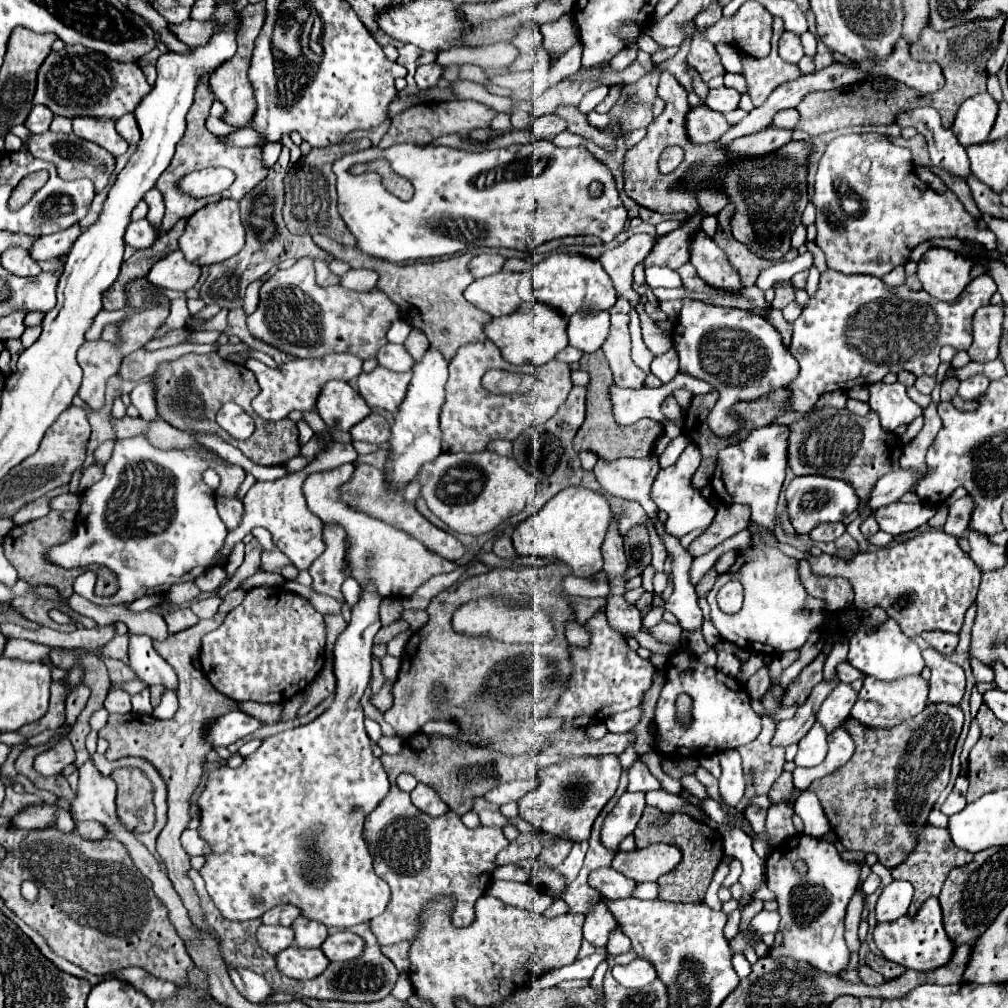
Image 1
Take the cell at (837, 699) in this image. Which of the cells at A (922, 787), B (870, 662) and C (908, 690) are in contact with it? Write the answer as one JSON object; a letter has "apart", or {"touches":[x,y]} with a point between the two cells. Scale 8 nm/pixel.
{"A":{"touches":[843,721]},"B":"apart","C":{"touches":[853,704]}}

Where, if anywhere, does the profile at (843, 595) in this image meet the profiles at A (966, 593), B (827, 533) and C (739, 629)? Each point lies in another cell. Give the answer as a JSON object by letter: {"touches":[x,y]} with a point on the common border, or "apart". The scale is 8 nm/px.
{"A":{"touches":[835,575]},"B":"apart","C":{"touches":[815,596]}}

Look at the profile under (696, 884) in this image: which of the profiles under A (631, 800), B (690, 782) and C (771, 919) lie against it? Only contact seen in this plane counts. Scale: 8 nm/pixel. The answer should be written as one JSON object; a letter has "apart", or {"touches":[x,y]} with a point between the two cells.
{"A":{"touches":[639,819]},"B":"apart","C":"apart"}

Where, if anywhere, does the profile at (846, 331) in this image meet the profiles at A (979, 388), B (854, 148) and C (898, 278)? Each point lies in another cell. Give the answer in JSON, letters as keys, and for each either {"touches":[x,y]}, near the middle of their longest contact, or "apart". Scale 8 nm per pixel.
{"A":"apart","B":{"touches":[854,274]},"C":{"touches":[891,285]}}

